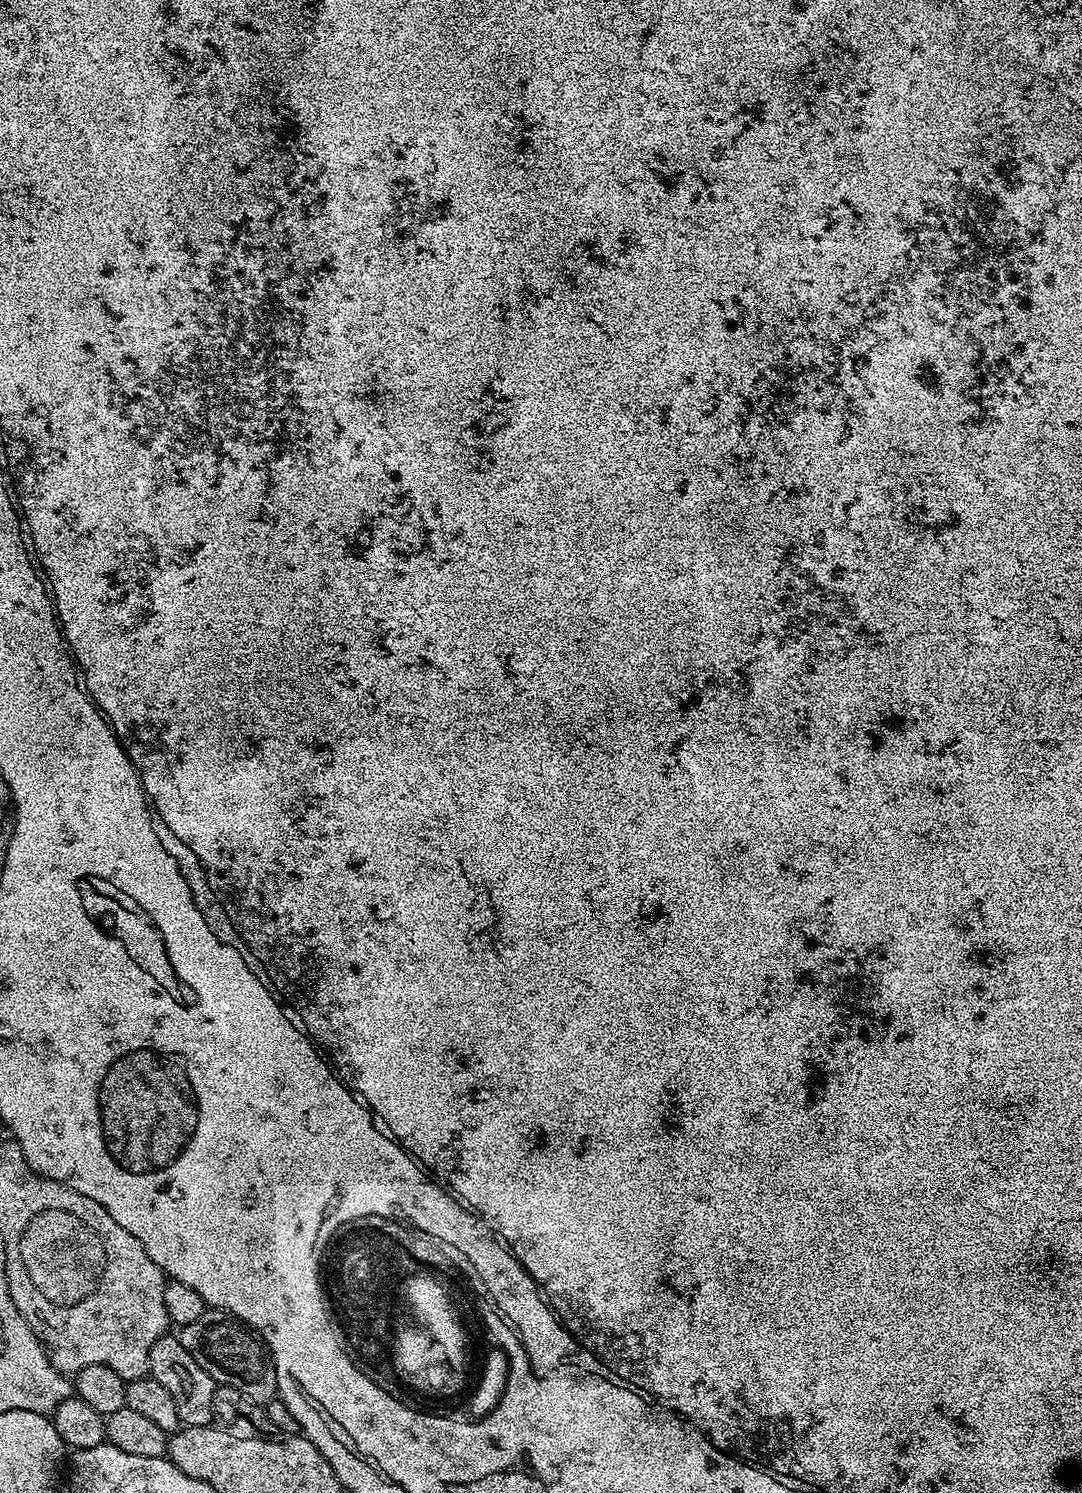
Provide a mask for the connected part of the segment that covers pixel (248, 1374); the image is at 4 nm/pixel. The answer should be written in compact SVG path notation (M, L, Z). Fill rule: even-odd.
M208 1308L202 1318L183 1325L178 1332L182 1346L190 1353L190 1358L210 1374L217 1385L238 1390L238 1394L255 1404L264 1406L277 1399L276 1371L272 1357L263 1340L242 1321L218 1308Z

